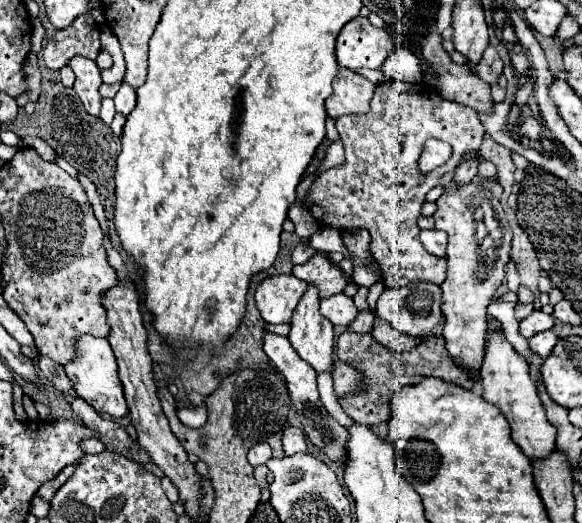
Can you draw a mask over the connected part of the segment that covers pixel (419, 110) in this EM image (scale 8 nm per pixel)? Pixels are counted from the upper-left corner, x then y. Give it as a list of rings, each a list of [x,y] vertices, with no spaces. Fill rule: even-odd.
[[[387,80],[375,88],[369,112],[367,114],[347,114],[347,116],[337,118],[337,130],[339,130],[339,138],[345,144],[345,164],[319,174],[319,178],[313,182],[313,186],[309,188],[309,194],[303,200],[303,208],[307,208],[321,226],[331,226],[343,232],[359,230],[359,228],[371,230],[371,244],[369,244],[371,254],[379,262],[381,270],[385,272],[387,288],[401,288],[417,280],[425,280],[425,282],[433,282],[441,286],[445,280],[447,262],[445,258],[437,258],[423,248],[419,240],[421,230],[417,226],[417,218],[421,216],[425,194],[439,184],[441,176],[445,172],[455,170],[463,156],[475,154],[479,150],[483,134],[485,134],[479,114],[471,110],[469,106],[443,100],[435,88],[423,82],[409,84],[409,82]],[[429,138],[437,138],[437,140],[451,144],[453,156],[443,166],[427,174],[421,174],[419,156],[423,154],[425,142]]]

